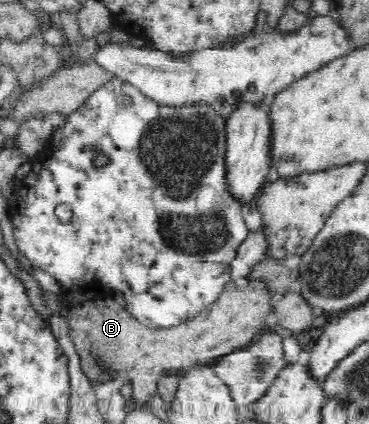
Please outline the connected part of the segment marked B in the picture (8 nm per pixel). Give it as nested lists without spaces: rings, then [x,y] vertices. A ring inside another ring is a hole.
[[[232,279],[228,280],[225,283],[225,286],[223,287],[223,290],[221,291],[220,295],[218,296],[218,299],[214,301],[214,303],[211,303],[209,306],[206,306],[203,310],[200,310],[198,312],[198,315],[195,315],[192,317],[192,319],[188,319],[185,323],[182,323],[180,325],[176,325],[174,327],[170,328],[159,328],[159,329],[153,329],[146,325],[143,325],[142,323],[139,323],[135,317],[127,310],[126,307],[122,307],[122,305],[119,305],[116,300],[114,300],[114,297],[109,295],[107,297],[98,297],[96,299],[90,299],[90,300],[84,300],[79,306],[71,306],[68,308],[68,323],[69,323],[69,333],[68,336],[70,336],[70,340],[72,340],[72,343],[76,347],[77,354],[80,356],[81,359],[81,365],[83,368],[83,371],[86,373],[86,376],[90,379],[90,383],[92,383],[94,380],[111,380],[114,379],[114,376],[117,373],[126,372],[128,376],[128,383],[132,386],[132,399],[135,402],[139,403],[139,406],[147,406],[149,403],[149,400],[151,399],[151,396],[156,393],[156,382],[161,379],[161,376],[165,374],[165,371],[168,370],[176,370],[179,372],[182,372],[185,369],[192,368],[196,365],[209,365],[213,360],[220,358],[224,355],[229,355],[231,352],[234,352],[237,349],[240,348],[246,348],[256,339],[260,337],[260,333],[268,333],[264,331],[267,327],[273,326],[273,314],[274,314],[274,306],[272,307],[272,293],[270,293],[270,289],[268,289],[268,283],[263,281],[262,279],[258,280],[248,280],[248,283],[246,283],[246,287],[238,287],[236,283]]]

